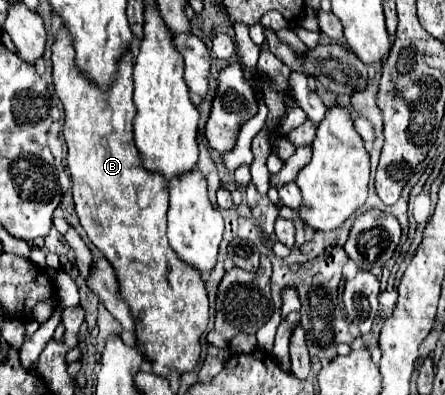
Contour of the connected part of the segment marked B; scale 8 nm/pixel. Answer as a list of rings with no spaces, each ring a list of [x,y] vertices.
[[[61,26],[59,28],[59,36],[53,44],[53,84],[55,84],[55,92],[65,108],[65,142],[67,142],[67,166],[71,170],[71,180],[73,180],[73,200],[75,200],[75,212],[81,220],[81,226],[83,230],[87,232],[87,238],[103,252],[103,256],[109,260],[109,264],[115,268],[115,276],[117,276],[117,282],[119,282],[119,294],[121,298],[125,300],[125,304],[129,306],[131,314],[135,316],[135,336],[137,336],[137,346],[139,350],[143,352],[145,360],[151,362],[151,372],[161,376],[161,378],[171,378],[171,374],[185,374],[185,372],[191,372],[197,368],[199,364],[199,356],[201,356],[201,334],[205,332],[207,328],[207,322],[209,322],[209,302],[207,302],[207,292],[205,292],[205,282],[201,280],[201,274],[197,274],[197,270],[189,268],[187,264],[183,264],[177,254],[171,250],[169,246],[168,238],[165,236],[167,232],[167,210],[169,206],[169,190],[167,190],[167,182],[163,180],[159,174],[151,174],[147,172],[143,166],[141,166],[141,160],[139,160],[139,152],[135,148],[135,142],[133,142],[133,118],[135,118],[135,106],[133,106],[133,64],[131,64],[131,52],[125,54],[125,58],[121,60],[119,64],[119,74],[117,74],[117,80],[115,84],[111,86],[109,92],[101,92],[95,88],[95,84],[91,84],[89,80],[85,80],[83,76],[79,76],[79,72],[75,70],[75,64],[73,64],[73,46],[71,46],[71,36],[69,32]]]

